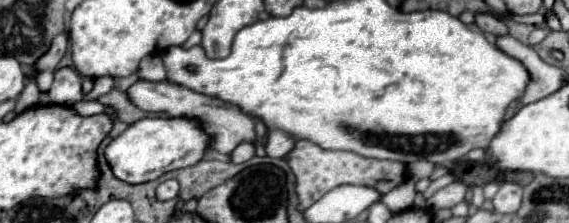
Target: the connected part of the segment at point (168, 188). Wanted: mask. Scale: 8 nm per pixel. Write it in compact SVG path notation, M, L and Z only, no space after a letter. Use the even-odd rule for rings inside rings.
M169 179L169 181L163 181L159 187L157 187L157 193L155 197L159 201L169 201L169 199L175 199L179 193L179 183L175 179Z

